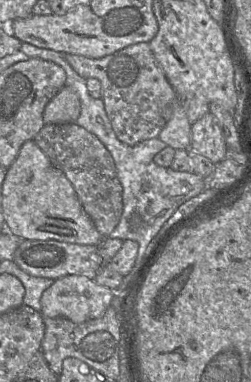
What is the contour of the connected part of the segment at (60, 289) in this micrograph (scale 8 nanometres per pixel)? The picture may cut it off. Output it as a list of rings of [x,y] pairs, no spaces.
[[[65,275],[54,280],[41,296],[43,317],[64,317],[84,323],[100,317],[111,305],[115,292],[81,275]]]

